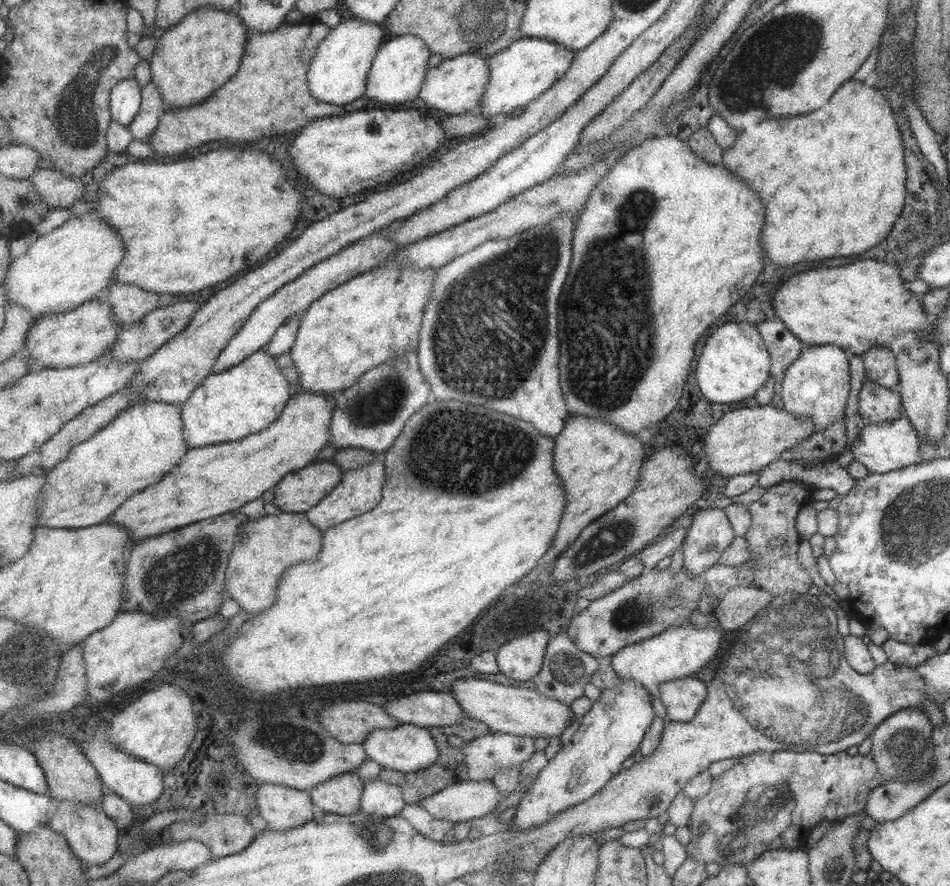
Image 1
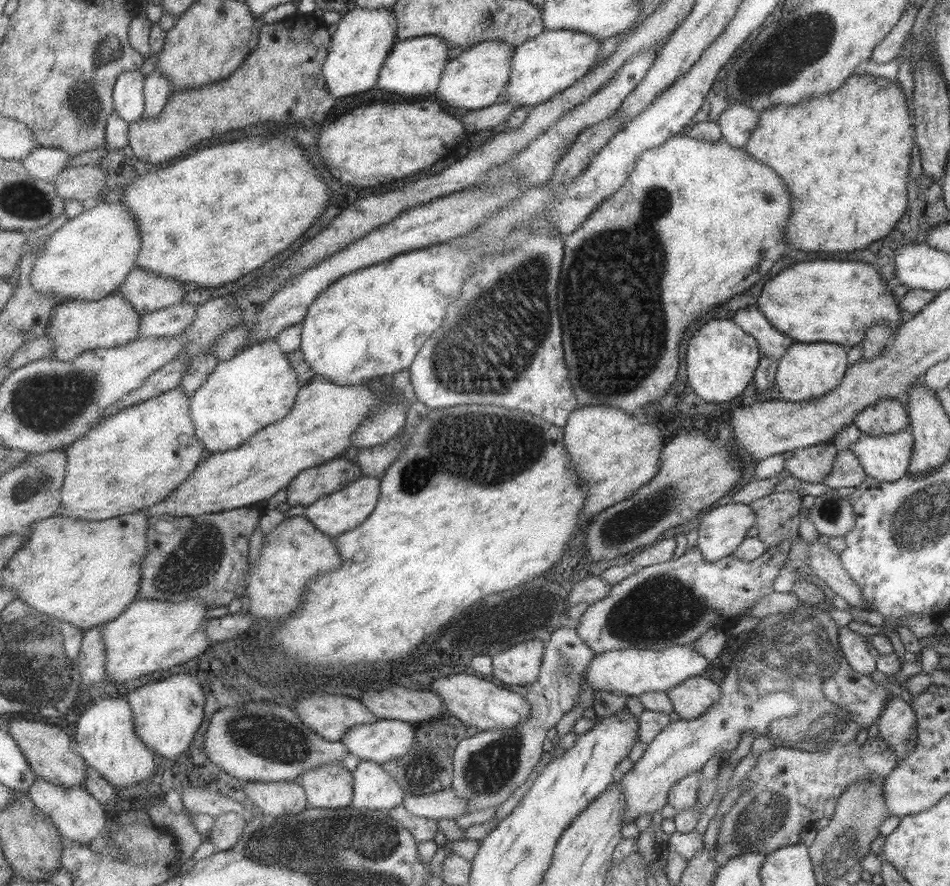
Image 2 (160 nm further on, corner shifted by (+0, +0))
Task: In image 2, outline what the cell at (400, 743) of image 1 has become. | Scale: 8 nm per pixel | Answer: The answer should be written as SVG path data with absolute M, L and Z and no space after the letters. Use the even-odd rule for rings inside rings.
M381 719L379 722L355 725L342 742L359 760L384 764L403 758L415 746L415 730L411 723Z

